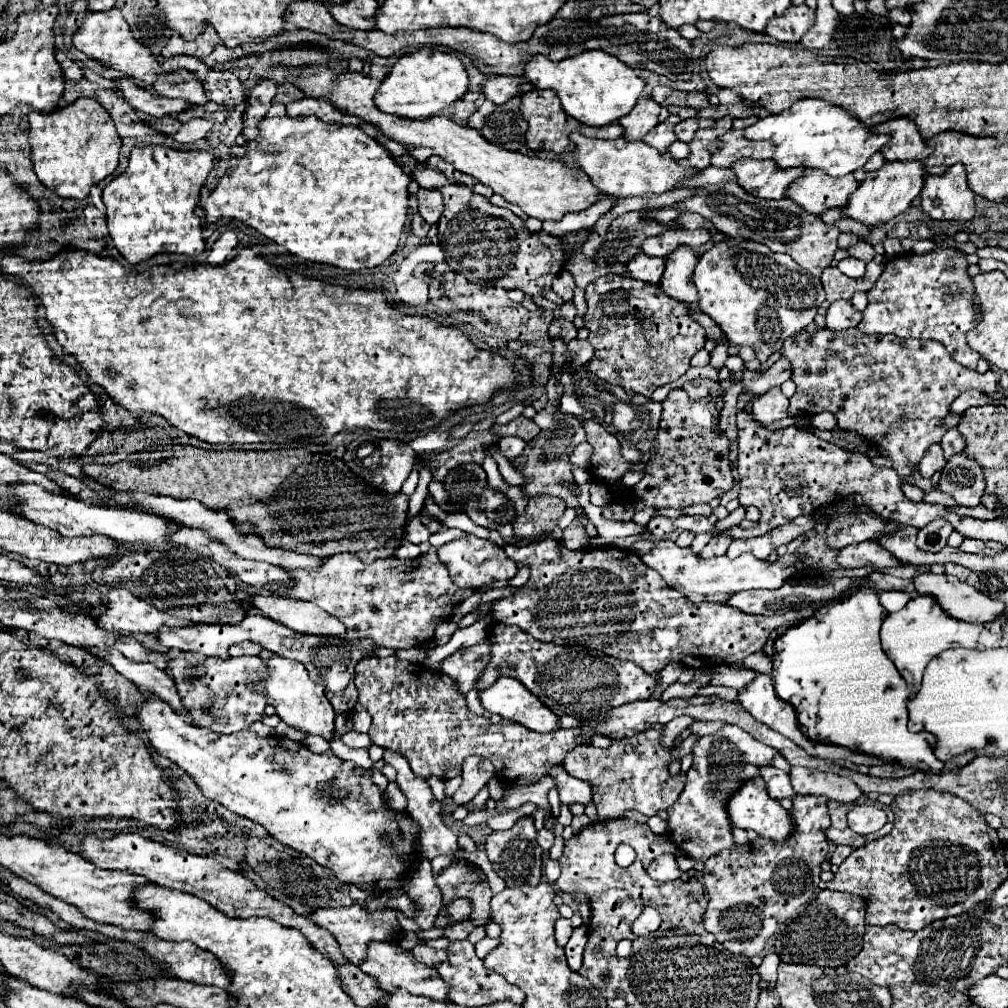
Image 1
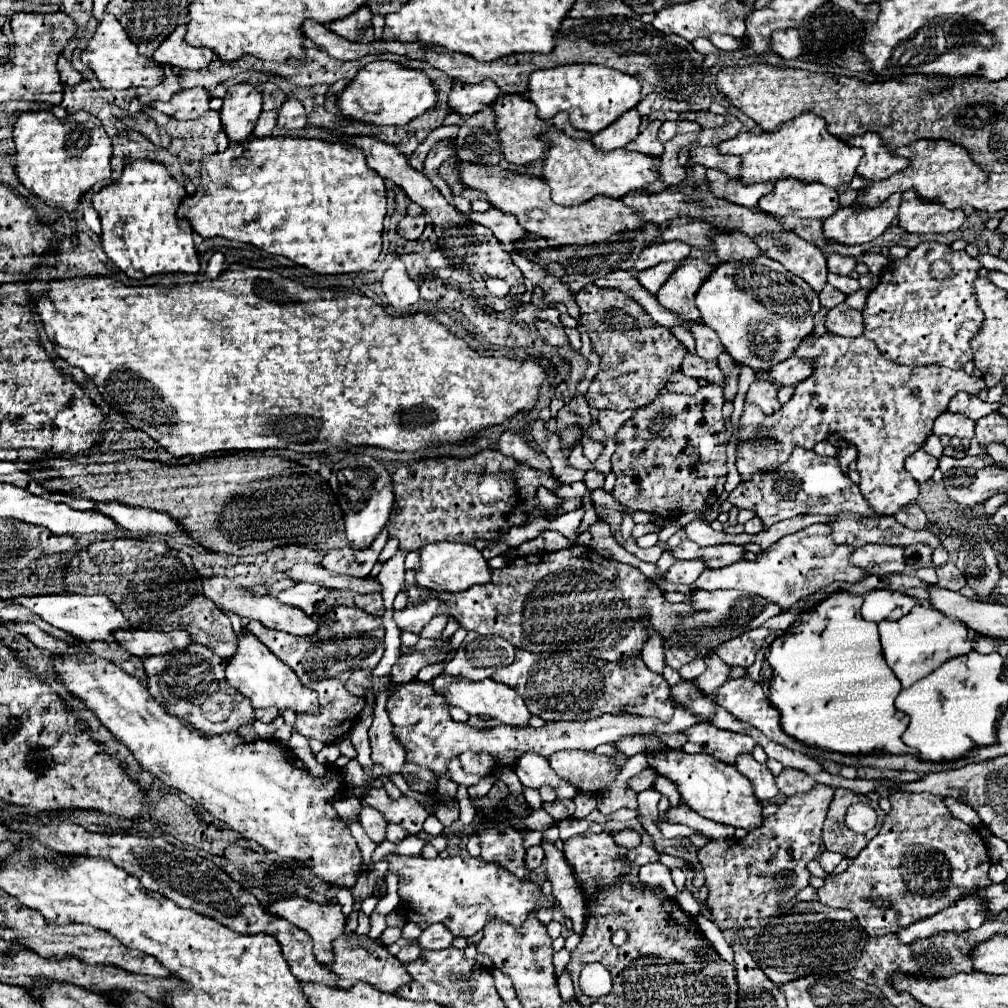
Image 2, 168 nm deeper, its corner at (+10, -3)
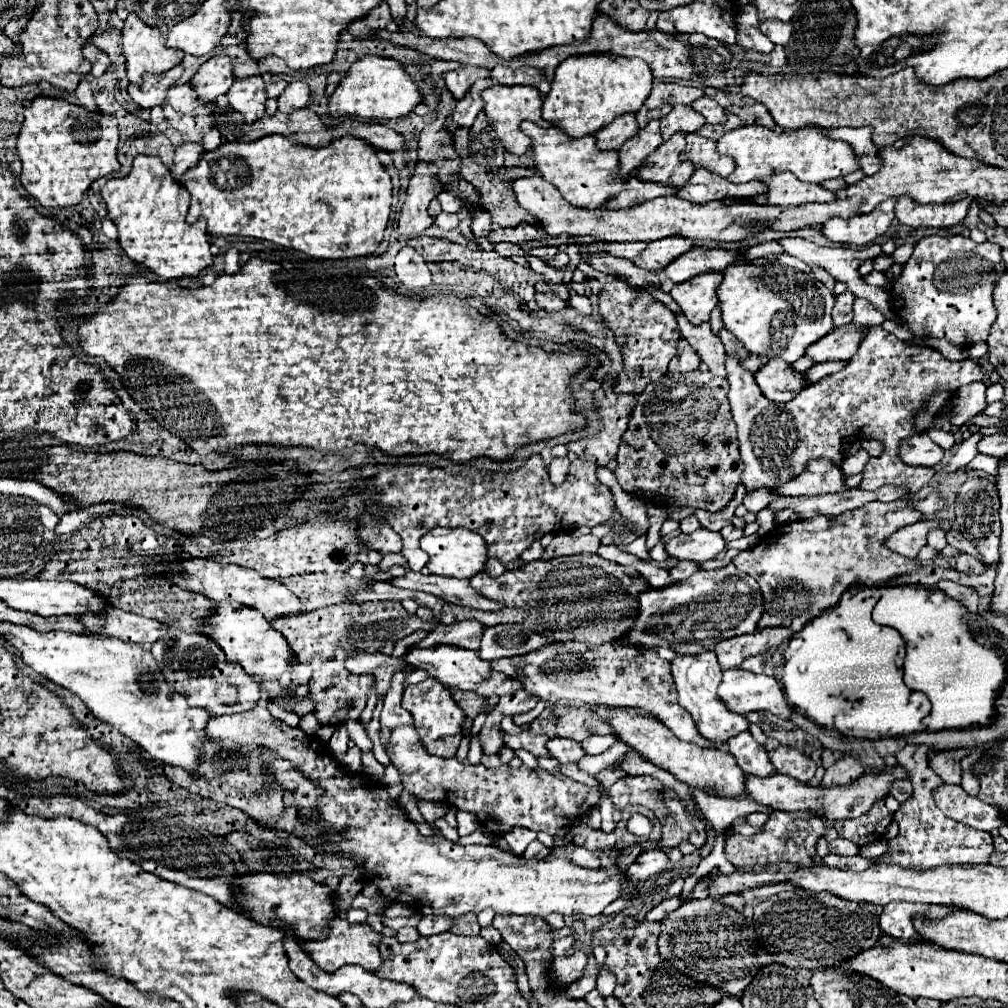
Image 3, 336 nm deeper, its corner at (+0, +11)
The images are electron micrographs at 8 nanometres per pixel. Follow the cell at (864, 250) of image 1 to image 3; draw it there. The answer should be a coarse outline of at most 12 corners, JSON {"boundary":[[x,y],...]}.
{"boundary":[[906,242],[889,257],[894,263],[904,264],[914,250],[914,244]]}

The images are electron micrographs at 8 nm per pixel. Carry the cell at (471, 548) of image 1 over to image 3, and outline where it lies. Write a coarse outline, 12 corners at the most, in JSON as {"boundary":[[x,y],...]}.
{"boundary":[[467,528],[421,538],[427,570],[473,578],[487,562],[485,540]]}

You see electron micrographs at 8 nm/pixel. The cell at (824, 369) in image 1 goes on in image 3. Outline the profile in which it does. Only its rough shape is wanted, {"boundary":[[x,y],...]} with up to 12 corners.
{"boundary":[[869,328],[849,364],[787,404],[725,360],[747,492],[885,446],[863,490],[919,490],[901,440],[927,430],[973,360]]}

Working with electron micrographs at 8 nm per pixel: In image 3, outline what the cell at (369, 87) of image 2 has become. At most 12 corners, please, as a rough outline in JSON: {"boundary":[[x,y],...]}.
{"boundary":[[363,56],[327,116],[391,120],[421,94],[399,62]]}

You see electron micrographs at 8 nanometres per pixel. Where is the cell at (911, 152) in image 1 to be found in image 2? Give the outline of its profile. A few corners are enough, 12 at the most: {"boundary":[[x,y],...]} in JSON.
{"boundary":[[875,132],[851,136],[865,150],[857,172],[867,180],[885,180],[911,160],[895,156]]}

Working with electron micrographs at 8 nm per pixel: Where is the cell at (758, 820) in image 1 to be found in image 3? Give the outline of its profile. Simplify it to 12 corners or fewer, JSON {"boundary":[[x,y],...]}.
{"boundary":[[613,710],[611,732],[711,796],[745,798],[727,750],[681,742],[651,716]]}

